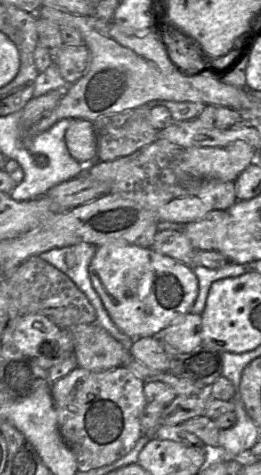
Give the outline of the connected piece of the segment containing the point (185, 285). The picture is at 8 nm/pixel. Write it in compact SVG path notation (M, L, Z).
M114 243L98 246L88 268L92 286L110 318L123 333L133 339L153 337L178 318L191 313L198 295L198 279L192 270L191 266L150 247Z

